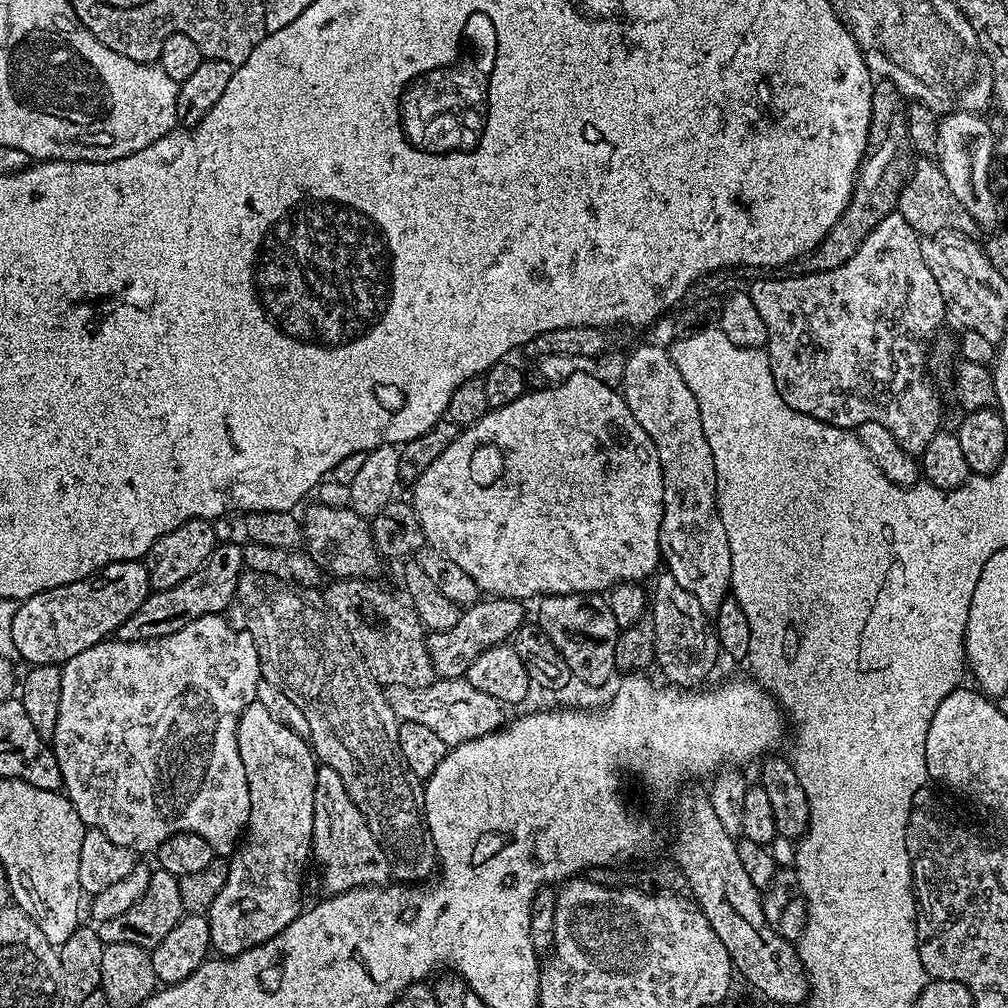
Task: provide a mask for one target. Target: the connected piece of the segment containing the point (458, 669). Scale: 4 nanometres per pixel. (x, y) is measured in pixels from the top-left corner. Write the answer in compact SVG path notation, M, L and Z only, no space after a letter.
M481 598L463 609L458 618L458 626L445 632L428 632L428 653L437 677L446 680L459 680L467 677L470 662L482 654L482 650L490 650L490 646L498 646L511 641L521 624L525 623L525 605L519 600L510 598Z

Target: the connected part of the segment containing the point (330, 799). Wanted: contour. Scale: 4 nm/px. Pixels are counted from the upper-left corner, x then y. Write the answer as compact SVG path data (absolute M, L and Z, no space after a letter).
M320 764L314 786L314 834L311 855L320 863L325 893L349 892L355 888L371 888L389 883L388 859L374 838L366 818L354 806L342 777L330 766Z

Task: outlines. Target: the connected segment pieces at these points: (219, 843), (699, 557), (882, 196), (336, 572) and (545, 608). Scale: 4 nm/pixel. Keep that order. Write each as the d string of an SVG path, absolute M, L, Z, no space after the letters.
M223 615L203 616L194 622L190 622L190 626L182 626L182 630L174 630L174 634L166 634L159 636L153 640L143 640L142 642L122 642L115 638L101 640L99 644L90 646L90 650L82 650L82 654L74 654L74 658L70 658L62 666L62 702L58 706L58 718L54 726L54 734L50 741L52 753L56 755L58 766L62 770L63 791L66 793L68 800L74 806L74 810L78 810L78 818L82 818L82 822L88 828L97 828L102 830L102 834L106 834L106 838L110 838L110 842L114 842L118 846L126 846L137 854L155 853L157 848L162 846L162 842L166 842L166 838L170 838L179 832L193 832L202 837L203 840L212 847L213 853L220 858L231 857L241 843L242 837L245 835L248 827L248 819L250 818L250 786L246 782L246 766L242 766L242 754L238 750L238 724L242 718L242 712L246 710L246 706L256 703L256 691L258 690L258 682L261 680L260 674L260 655L258 654L258 646L254 642L254 638L248 632L241 632L238 628L233 628L231 623Z
M644 344L627 353L622 395L638 426L650 434L662 466L664 509L660 555L663 567L698 598L698 606L704 612L715 614L732 586L732 559L730 542L716 505L714 454L710 454L710 442L706 442L706 430L702 430L698 402L690 394L690 386L682 382L671 351L656 344Z
M877 79L872 86L872 98L870 100L870 130L869 141L880 140L880 145L873 147L864 157L864 162L856 174L856 185L852 187L852 197L838 222L830 226L826 238L818 242L813 252L808 253L799 261L799 271L809 276L815 272L834 270L842 266L842 262L850 262L854 254L858 254L858 246L886 218L891 212L897 211L900 203L900 195L904 189L904 183L912 172L914 153L910 142L910 130L906 130L908 121L908 104L906 98L894 86L894 82Z
M313 502L302 512L304 525L303 547L312 561L325 573L333 572L333 577L342 580L362 580L377 575L382 557L374 546L372 525L363 516L359 516L352 507L335 508Z
M571 592L539 597L535 623L546 630L546 638L558 646L558 654L566 658L573 681L584 684L604 684L617 671L614 646L622 629L614 622L607 599L599 592Z

